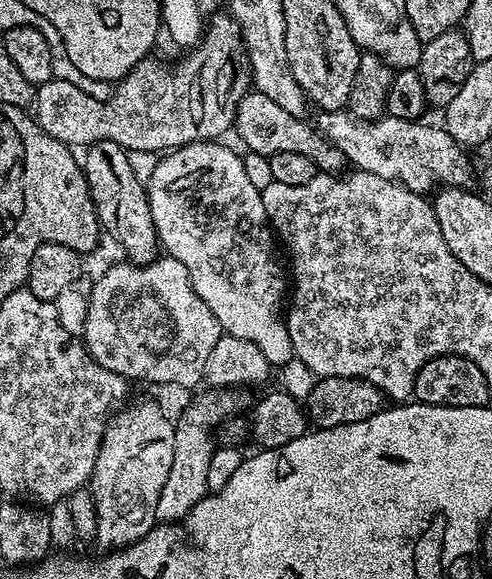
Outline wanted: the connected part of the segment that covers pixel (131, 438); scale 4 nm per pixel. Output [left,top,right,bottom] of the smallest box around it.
[88,401,174,551]

